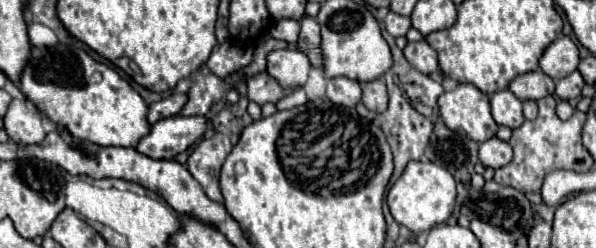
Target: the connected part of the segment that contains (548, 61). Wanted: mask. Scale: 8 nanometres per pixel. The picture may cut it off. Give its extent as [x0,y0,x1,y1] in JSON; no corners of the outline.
[540,36,580,82]

